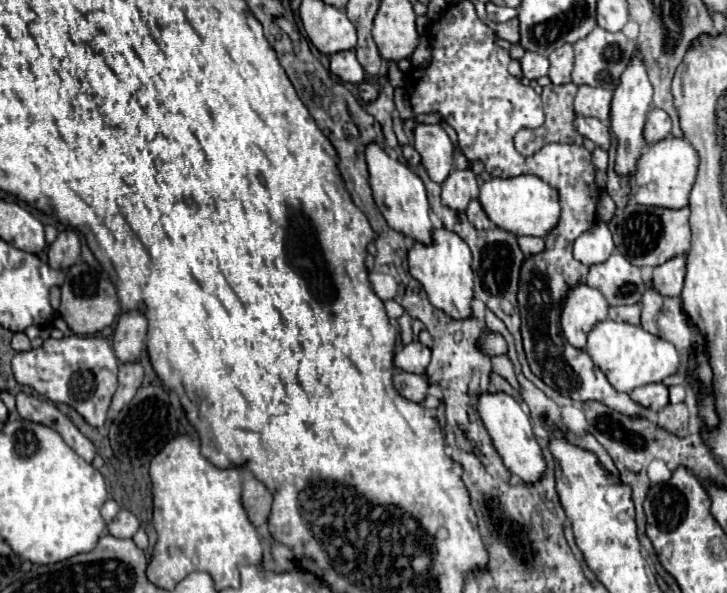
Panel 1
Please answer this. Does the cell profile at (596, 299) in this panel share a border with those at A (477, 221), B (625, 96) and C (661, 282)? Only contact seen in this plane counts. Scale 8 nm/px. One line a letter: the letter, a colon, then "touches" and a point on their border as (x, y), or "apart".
A: apart
B: apart
C: apart

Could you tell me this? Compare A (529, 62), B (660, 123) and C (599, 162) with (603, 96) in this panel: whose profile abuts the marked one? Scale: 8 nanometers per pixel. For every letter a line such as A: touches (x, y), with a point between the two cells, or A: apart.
A: apart
B: apart
C: apart

